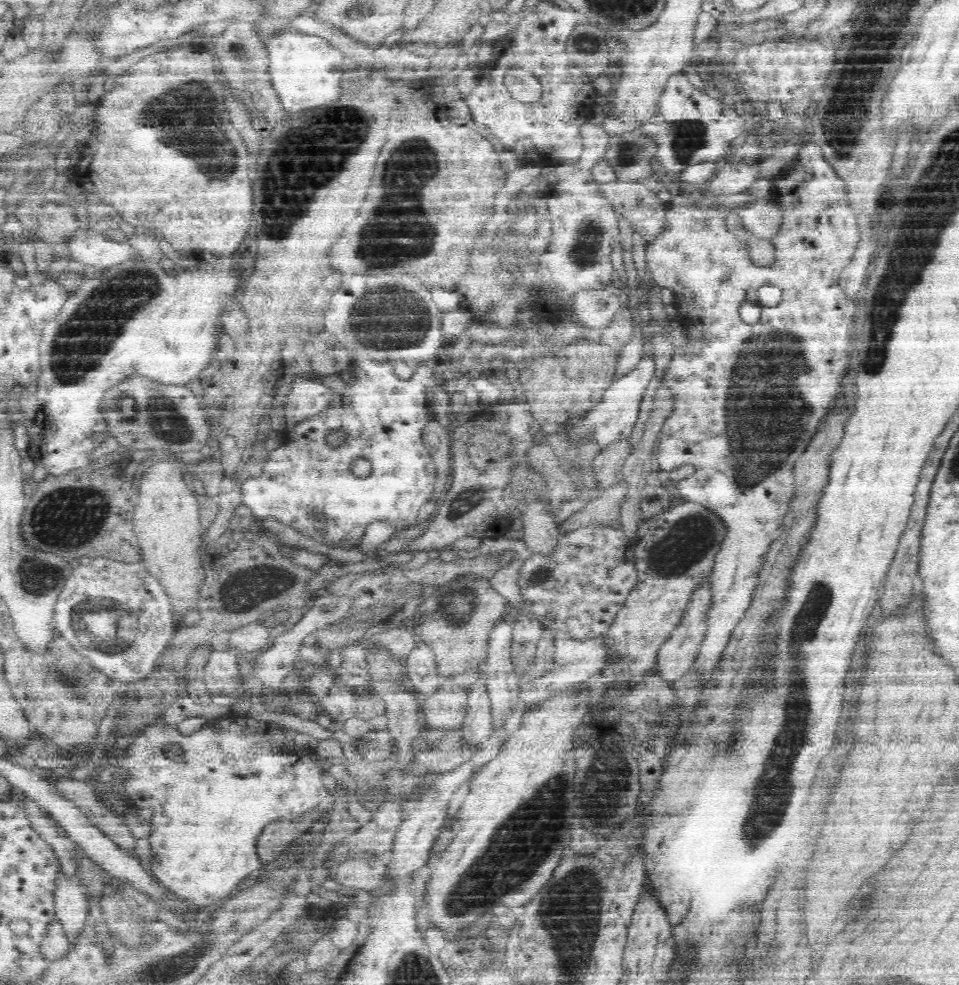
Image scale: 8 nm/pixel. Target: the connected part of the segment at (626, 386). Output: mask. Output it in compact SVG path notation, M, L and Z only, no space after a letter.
M652 342L644 344L642 346L642 358L640 362L636 364L636 368L626 374L624 378L620 380L614 380L610 384L610 388L606 390L604 398L600 404L596 404L592 410L588 413L586 420L583 420L578 426L575 432L579 432L577 435L574 435L573 438L578 438L584 428L591 430L596 435L596 440L599 442L599 445L602 447L606 446L608 442L616 440L616 438L626 438L630 436L634 424L636 424L636 419L638 418L638 408L640 408L640 403L642 402L642 397L644 396L644 390L646 386L652 382L654 374L656 374L656 362L654 362L654 346Z

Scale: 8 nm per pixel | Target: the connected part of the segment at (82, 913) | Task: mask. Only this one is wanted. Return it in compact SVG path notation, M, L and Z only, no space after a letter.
M61 875L61 885L57 888L55 894L55 906L56 906L56 920L60 923L64 935L68 938L69 944L75 942L82 936L82 930L85 930L84 924L86 924L86 898L84 898L84 890L78 886L76 879L65 879Z

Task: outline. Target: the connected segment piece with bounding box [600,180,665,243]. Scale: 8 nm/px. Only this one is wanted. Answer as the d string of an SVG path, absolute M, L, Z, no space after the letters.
M618 180L600 184L606 198L612 200L620 218L631 222L635 231L648 243L664 228L665 210L656 192L648 190L642 182L625 183Z

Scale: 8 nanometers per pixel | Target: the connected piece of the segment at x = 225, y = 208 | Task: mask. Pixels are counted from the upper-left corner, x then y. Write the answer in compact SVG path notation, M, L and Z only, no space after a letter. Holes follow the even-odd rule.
M182 48L150 54L150 56L139 60L134 66L130 66L127 72L116 76L114 82L107 86L105 94L96 104L96 130L92 132L92 136L96 140L96 150L94 150L94 144L88 144L90 154L83 155L88 160L88 172L86 172L86 176L81 176L81 178L84 178L88 183L85 187L87 191L90 191L90 194L96 194L104 204L114 206L113 217L115 219L122 218L126 224L131 224L134 228L142 228L142 226L160 228L162 236L174 248L180 248L180 250L188 250L188 252L198 254L198 252L206 252L206 248L208 248L208 254L228 256L228 254L232 254L240 248L240 244L246 238L248 228L252 226L252 192L250 192L250 182L248 182L250 154L248 154L248 148L244 146L244 140L242 140L240 132L228 122L228 112L226 110L212 110L212 108L222 108L222 104L224 104L222 88L220 88L220 84L218 84L218 80L214 78L212 72L192 72L194 76L186 76L188 72L180 72L180 70L166 72L166 66L162 66L162 58L172 58L166 64L174 64L174 62L182 62L180 54L182 54ZM152 66L158 66L158 70L152 72Z

